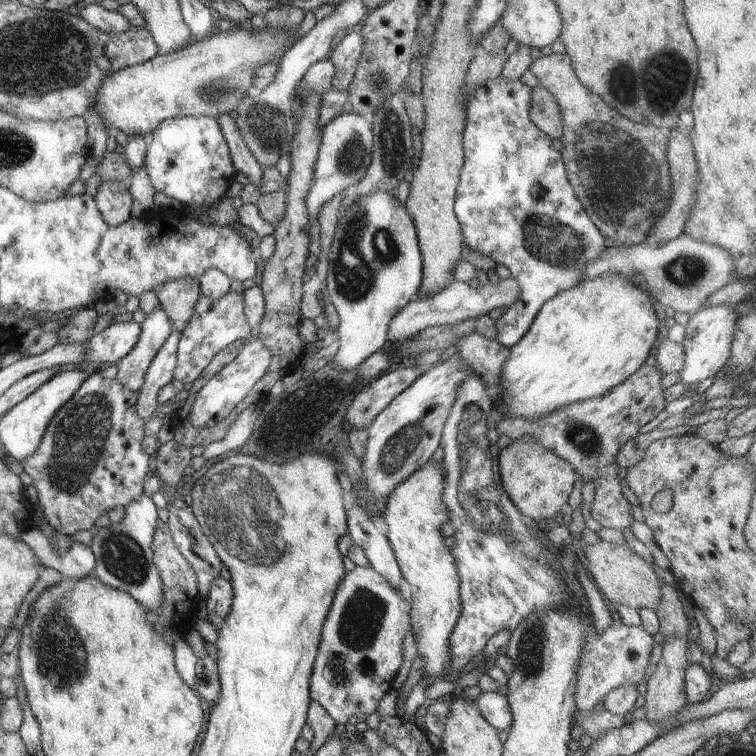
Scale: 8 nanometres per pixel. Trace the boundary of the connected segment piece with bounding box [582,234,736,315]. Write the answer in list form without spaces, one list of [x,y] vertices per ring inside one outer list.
[[[682,234],[661,246],[651,246],[644,242],[630,246],[605,247],[600,256],[584,268],[582,281],[602,274],[622,274],[632,281],[636,273],[644,276],[643,287],[649,296],[654,296],[665,307],[671,306],[677,312],[687,312],[690,315],[702,308],[712,292],[736,280],[734,260],[728,250]]]

